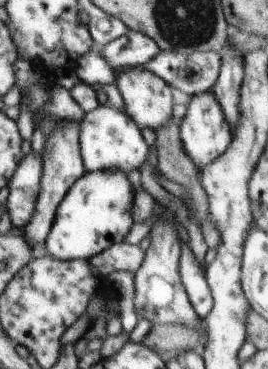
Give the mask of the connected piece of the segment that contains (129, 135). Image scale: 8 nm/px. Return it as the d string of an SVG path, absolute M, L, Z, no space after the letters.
M110 104L99 105L82 117L80 127L80 154L87 172L122 170L130 174L152 159L153 149L143 137L141 128L125 112Z

